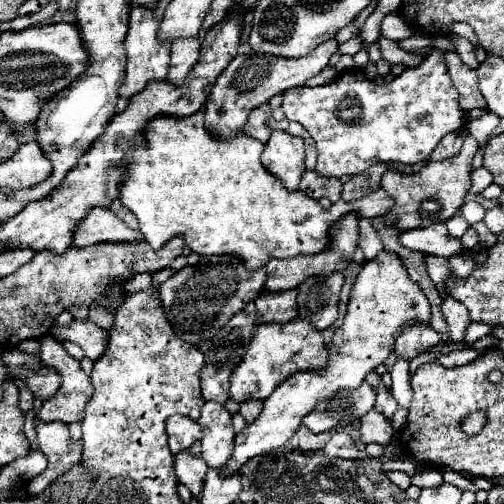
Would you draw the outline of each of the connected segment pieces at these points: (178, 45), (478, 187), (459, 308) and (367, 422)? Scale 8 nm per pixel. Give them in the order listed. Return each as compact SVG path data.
M178 38L172 42L172 62L168 80L174 84L182 84L186 74L192 70L200 54L200 38Z
M478 168L478 170L472 172L472 188L470 190L474 194L480 194L490 184L492 184L492 174L490 172L486 172L484 168Z
M446 296L444 302L442 302L442 314L444 314L444 320L448 324L448 332L450 332L450 338L454 342L460 342L464 340L464 332L470 324L470 316L468 316L468 310L466 306L462 306L460 302L456 302L454 298Z
M370 410L370 414L364 414L360 420L360 438L364 444L388 444L392 442L394 428L390 426L388 418L382 418L378 410Z

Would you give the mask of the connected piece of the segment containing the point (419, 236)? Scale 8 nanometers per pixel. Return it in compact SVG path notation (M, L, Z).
M442 222L428 226L426 230L408 230L406 234L398 234L398 240L408 250L442 256L442 258L464 252L462 242L452 238L446 230L446 224L442 224Z

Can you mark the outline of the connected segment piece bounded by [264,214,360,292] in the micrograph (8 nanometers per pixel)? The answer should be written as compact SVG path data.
M346 214L346 218L340 218L338 222L334 222L334 226L330 226L330 246L318 254L312 256L298 256L294 260L270 260L266 264L266 272L268 272L268 280L264 284L264 290L268 292L282 292L282 290L290 290L290 288L298 288L306 278L310 276L328 276L336 270L344 272L354 256L354 250L358 246L358 214Z

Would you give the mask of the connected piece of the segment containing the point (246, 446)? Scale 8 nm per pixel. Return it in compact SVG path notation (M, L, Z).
M382 250L374 260L364 262L350 294L348 312L342 326L328 342L330 360L324 372L300 372L282 382L270 398L266 398L260 416L234 436L234 450L230 462L222 468L224 474L236 474L242 466L264 452L282 448L296 434L302 418L314 410L314 406L326 398L332 398L340 390L354 390L364 382L364 376L380 366L394 348L398 334L410 326L408 322L430 322L430 304L422 294L422 288L410 278L402 266L402 258L394 252Z

